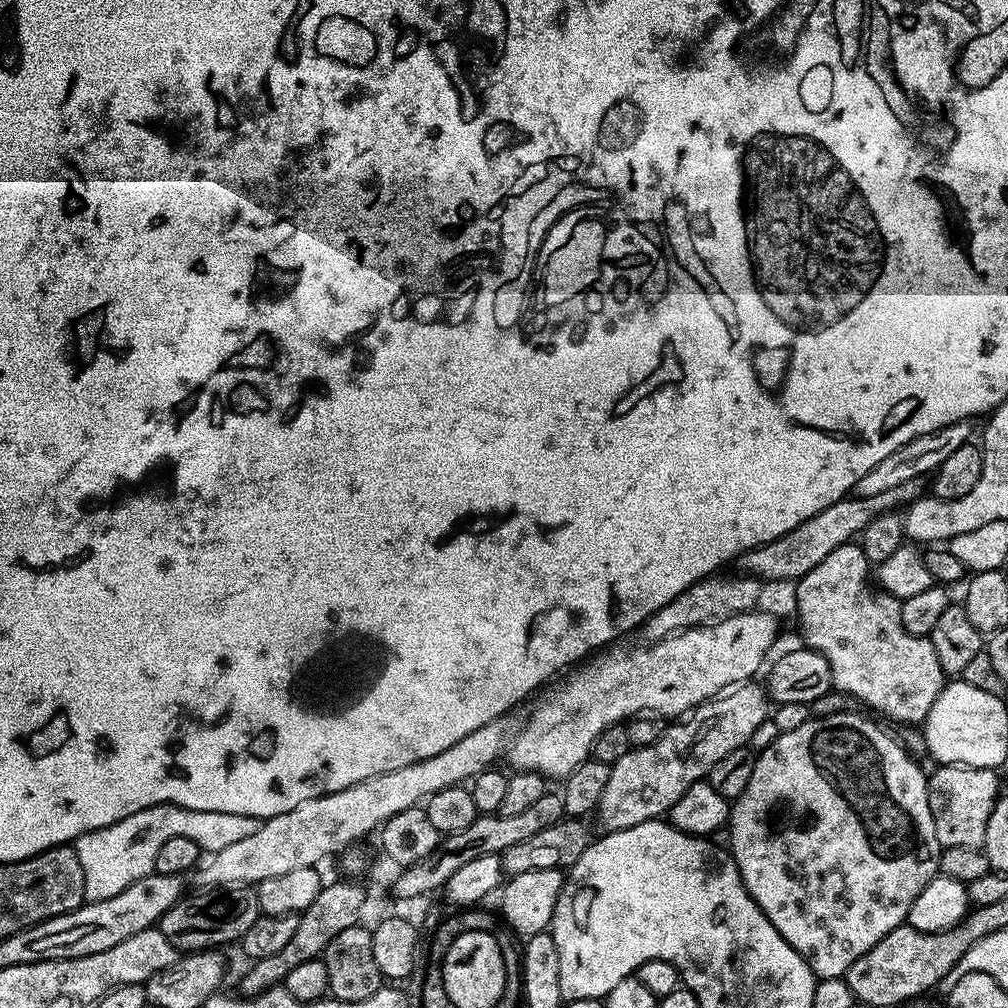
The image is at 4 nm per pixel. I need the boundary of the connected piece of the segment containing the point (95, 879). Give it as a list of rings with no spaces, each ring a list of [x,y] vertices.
[[[159,804],[138,814],[130,814],[130,818],[122,818],[122,822],[111,824],[108,828],[82,834],[74,842],[74,847],[78,862],[82,862],[85,901],[114,898],[114,894],[122,894],[126,886],[138,882],[138,878],[146,878],[156,871],[154,858],[158,858],[158,849],[169,838],[194,838],[201,853],[211,854],[226,850],[226,846],[231,846],[233,842],[255,834],[261,823],[261,817],[258,816],[222,814],[179,808],[177,804]]]

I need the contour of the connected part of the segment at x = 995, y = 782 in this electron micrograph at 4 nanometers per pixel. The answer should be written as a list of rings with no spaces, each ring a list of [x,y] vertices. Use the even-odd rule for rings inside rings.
[[[942,764],[935,770],[936,773],[928,776],[928,801],[934,818],[934,834],[941,849],[950,846],[981,847],[986,838],[986,822],[990,822],[996,800],[1002,795],[997,773],[991,768],[965,764]]]

